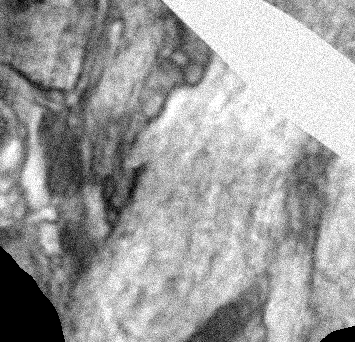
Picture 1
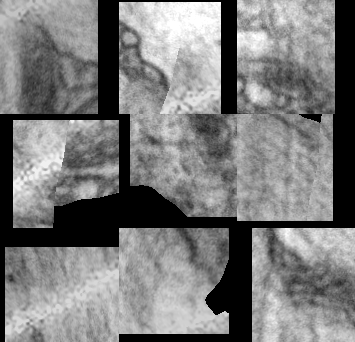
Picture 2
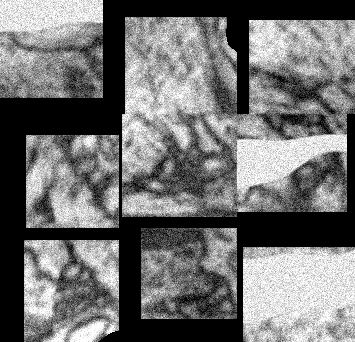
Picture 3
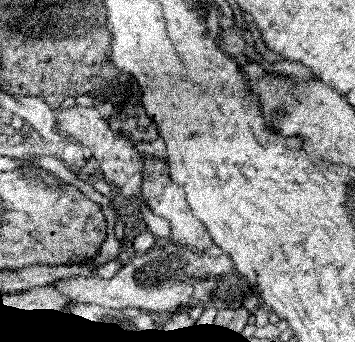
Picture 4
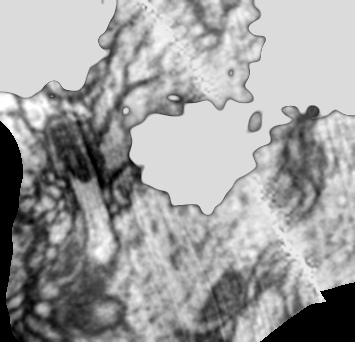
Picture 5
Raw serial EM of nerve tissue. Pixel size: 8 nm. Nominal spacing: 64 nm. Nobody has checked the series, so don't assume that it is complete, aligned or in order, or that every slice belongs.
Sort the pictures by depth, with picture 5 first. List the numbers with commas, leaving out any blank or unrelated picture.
5, 2, 1, 4, 3

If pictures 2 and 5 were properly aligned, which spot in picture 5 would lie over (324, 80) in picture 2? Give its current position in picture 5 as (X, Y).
(74, 293)

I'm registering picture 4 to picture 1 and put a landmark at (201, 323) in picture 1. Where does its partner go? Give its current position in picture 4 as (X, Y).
(347, 222)

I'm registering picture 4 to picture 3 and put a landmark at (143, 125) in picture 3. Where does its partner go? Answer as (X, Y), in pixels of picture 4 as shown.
(80, 206)

